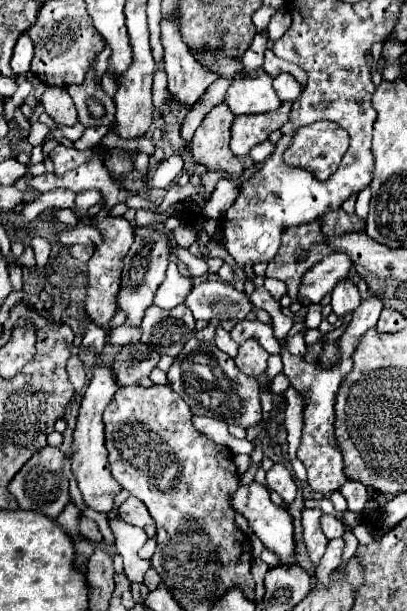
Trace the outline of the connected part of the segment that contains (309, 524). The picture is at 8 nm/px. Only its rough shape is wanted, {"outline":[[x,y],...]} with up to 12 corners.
{"outline":[[319,510],[303,512],[303,542],[313,566],[319,566],[327,542]]}

